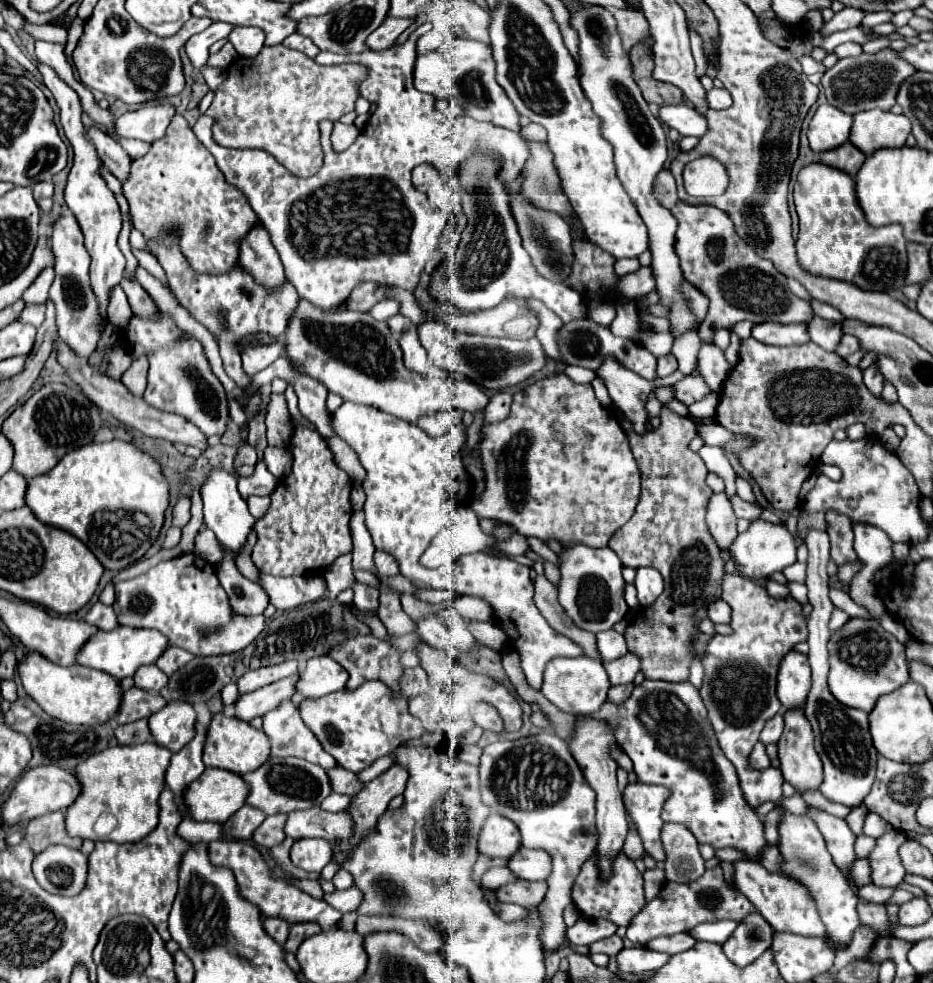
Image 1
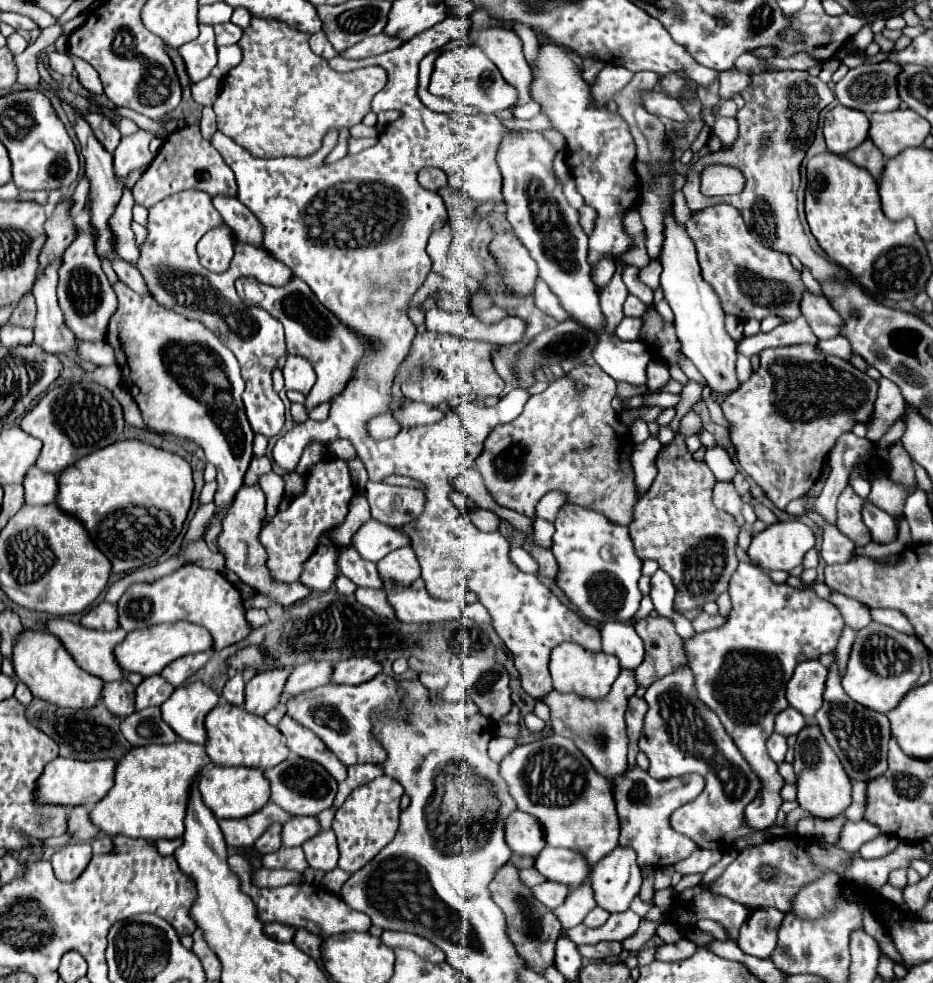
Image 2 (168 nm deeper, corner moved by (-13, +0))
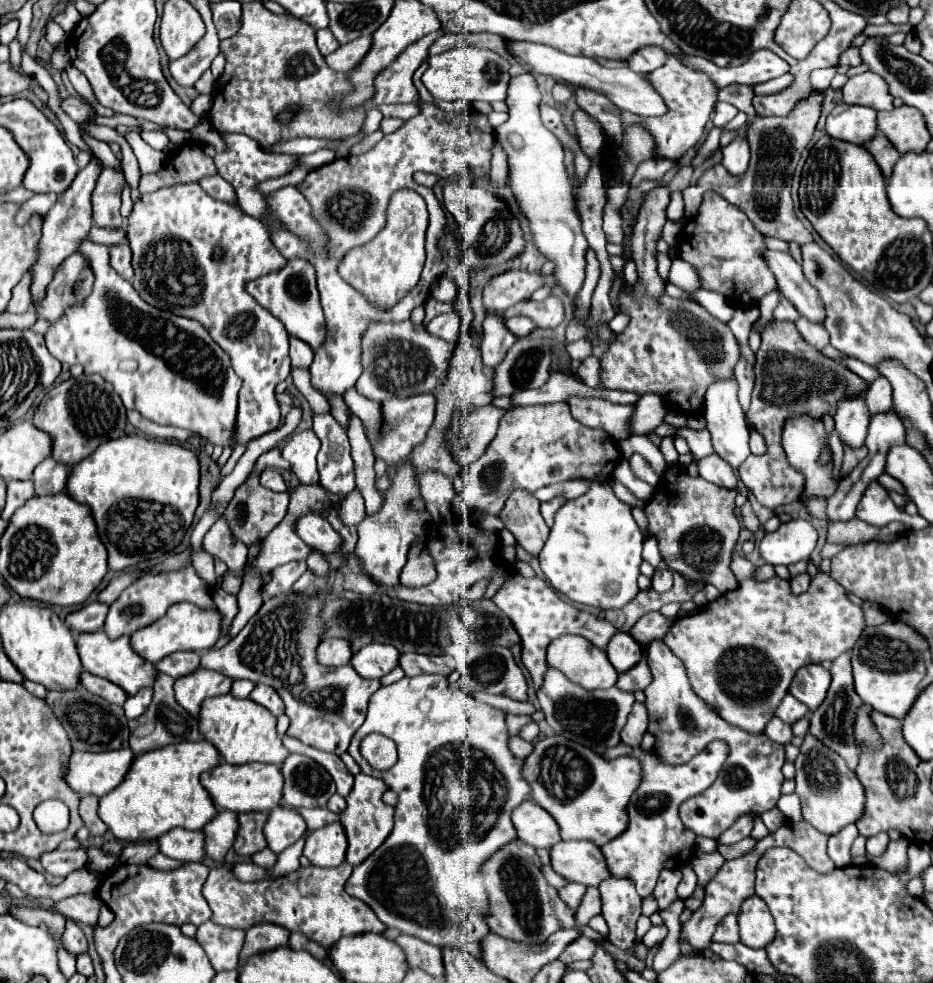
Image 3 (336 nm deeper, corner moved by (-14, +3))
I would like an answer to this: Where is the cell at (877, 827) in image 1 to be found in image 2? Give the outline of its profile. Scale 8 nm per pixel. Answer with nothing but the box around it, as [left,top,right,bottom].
[837,820,881,852]

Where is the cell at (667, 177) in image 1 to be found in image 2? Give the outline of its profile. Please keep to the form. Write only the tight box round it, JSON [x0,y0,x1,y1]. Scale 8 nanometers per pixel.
[673,192,691,224]

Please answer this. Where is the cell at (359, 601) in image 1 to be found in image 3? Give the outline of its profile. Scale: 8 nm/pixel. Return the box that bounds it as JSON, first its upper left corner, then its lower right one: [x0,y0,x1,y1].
[296,515,344,555]

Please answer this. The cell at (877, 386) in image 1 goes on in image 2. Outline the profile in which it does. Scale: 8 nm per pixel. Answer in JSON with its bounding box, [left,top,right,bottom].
[867,378,905,444]

